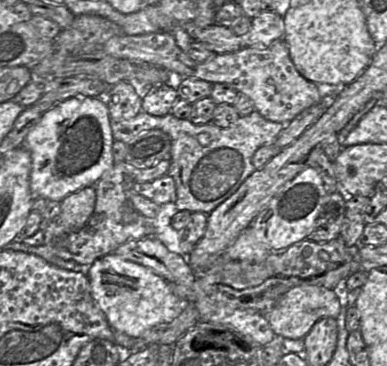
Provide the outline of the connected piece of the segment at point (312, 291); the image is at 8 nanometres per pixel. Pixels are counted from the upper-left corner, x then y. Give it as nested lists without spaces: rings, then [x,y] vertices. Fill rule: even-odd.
[[[299,285],[282,295],[268,313],[261,314],[268,315],[268,323],[275,335],[303,340],[318,320],[325,317],[336,319],[340,309],[340,298],[333,290],[323,286]]]

